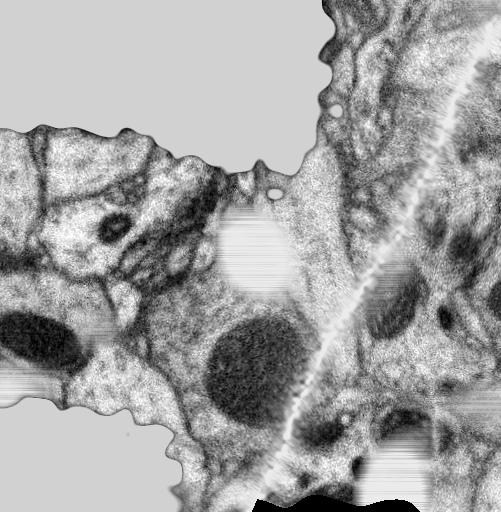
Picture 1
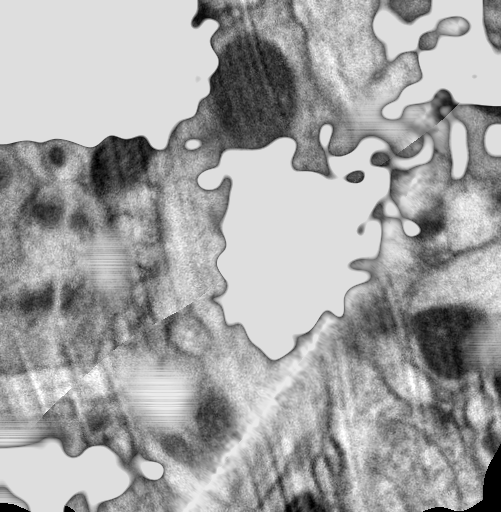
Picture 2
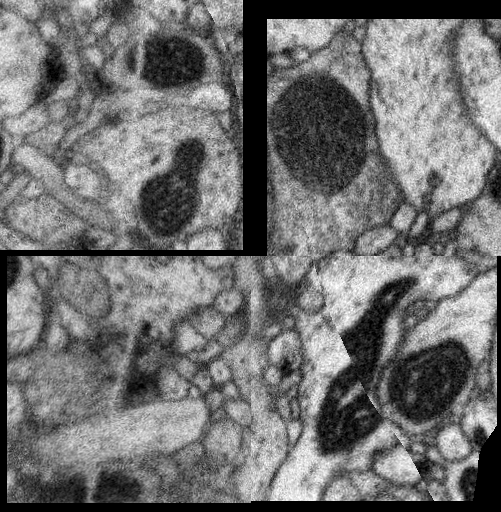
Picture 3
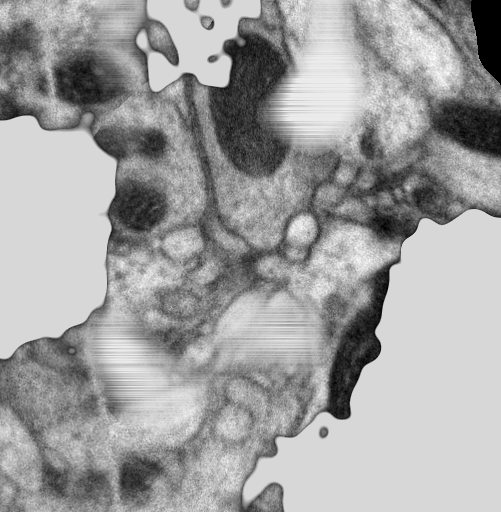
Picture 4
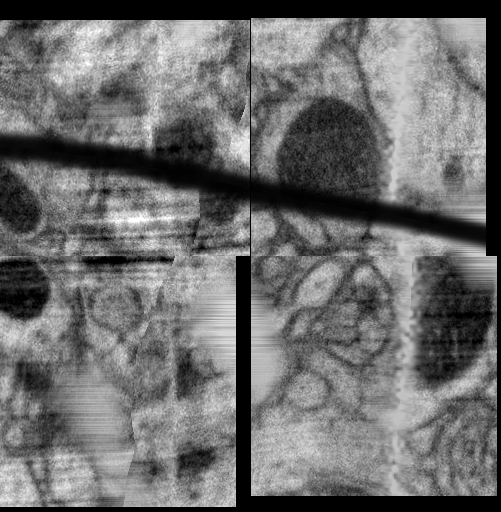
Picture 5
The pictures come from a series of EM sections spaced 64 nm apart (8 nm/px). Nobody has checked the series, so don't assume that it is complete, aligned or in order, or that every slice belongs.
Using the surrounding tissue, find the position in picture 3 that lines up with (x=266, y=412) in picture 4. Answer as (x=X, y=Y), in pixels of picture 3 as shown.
(x=260, y=439)

